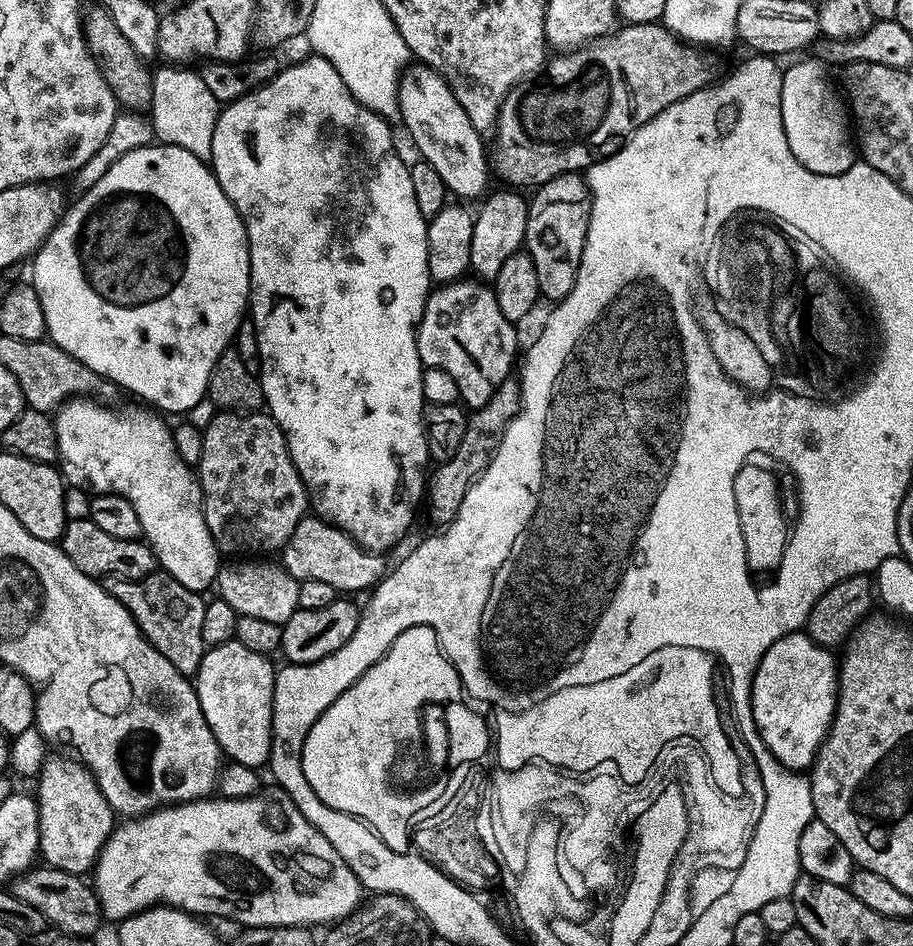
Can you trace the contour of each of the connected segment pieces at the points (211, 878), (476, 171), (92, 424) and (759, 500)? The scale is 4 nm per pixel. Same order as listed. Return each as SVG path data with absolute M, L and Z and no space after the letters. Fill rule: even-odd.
M279 786L261 787L259 792L252 796L247 796L241 800L225 800L223 798L205 798L202 800L191 800L185 804L169 804L162 808L156 808L153 812L148 812L145 816L134 816L125 819L124 824L117 823L113 827L112 833L108 835L107 842L102 846L100 857L96 860L94 869L94 887L96 897L100 903L101 913L108 916L113 922L125 920L127 916L133 916L136 912L144 912L147 908L163 906L166 908L177 908L183 912L191 912L192 915L201 918L208 916L221 916L224 920L233 920L234 923L240 924L244 928L294 928L297 926L317 926L316 924L327 925L329 922L339 922L347 920L357 908L361 907L362 889L360 880L342 862L342 854L322 838L320 831L294 806L290 794L286 794Z
M413 63L405 68L400 78L400 120L408 127L419 155L438 170L453 197L461 196L456 197L461 201L479 201L489 191L490 164L486 159L486 148L484 152L484 144L480 141L482 134L474 130L470 118L466 118L466 110L462 110L462 102L454 98L454 90L450 90L448 83L425 64Z
M73 398L68 401L66 404L60 405L58 411L55 413L54 419L56 421L56 437L58 438L58 450L60 451L60 455L58 457L59 464L58 467L67 483L71 485L73 488L81 488L82 491L95 494L101 496L102 494L118 494L122 498L126 498L126 502L130 502L130 506L134 506L134 510L138 513L138 522L142 522L142 530L144 531L143 539L149 544L152 548L153 554L156 556L159 567L163 569L163 571L167 572L169 576L172 576L178 582L182 582L182 586L186 586L190 589L191 592L199 592L201 594L207 593L207 588L210 589L217 583L217 573L220 571L222 567L222 556L216 547L216 543L214 542L214 538L210 534L210 530L206 526L206 518L204 517L204 495L202 494L202 490L200 489L200 481L198 479L197 473L194 471L193 465L187 464L178 454L178 450L174 446L174 438L172 437L172 428L170 424L167 424L165 417L161 415L159 411L153 410L148 406L139 406L140 408L120 408L121 406L109 406L106 404L102 404L97 402L92 398Z
M760 449L760 454L745 455L748 465L743 465L738 470L735 478L734 498L735 508L738 510L740 529L743 534L743 545L746 546L746 562L751 573L773 573L780 567L784 552L790 542L790 526L786 524L786 518L778 496L777 475L762 466L756 466L755 460L762 460L762 456L783 464L783 457L773 456L771 450Z

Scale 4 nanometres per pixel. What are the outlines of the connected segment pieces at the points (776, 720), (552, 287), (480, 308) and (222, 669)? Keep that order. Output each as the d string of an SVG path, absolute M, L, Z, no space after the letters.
M807 631L778 638L762 658L752 679L752 721L769 754L786 769L808 770L816 761L836 713L838 660L815 644Z
M575 172L562 174L539 185L531 193L524 248L534 262L534 274L538 274L538 290L545 301L567 300L570 290L574 290L578 266L582 262L586 246L591 209L592 194L588 190L588 181Z
M468 279L441 284L429 291L420 326L416 329L416 345L421 365L446 370L458 386L460 400L475 410L486 406L494 390L513 375L512 363L518 360L517 325L498 310L498 298L487 283Z
M230 639L224 644L213 644L207 649L202 658L202 662L198 666L194 677L194 687L198 694L198 702L202 706L202 714L206 714L206 722L210 726L210 730L214 734L214 738L220 744L221 753L231 763L241 764L242 766L250 766L251 768L260 770L267 765L268 755L272 749L272 703L274 702L274 682L276 681L277 669L272 668L273 661L269 657L262 654L254 654L254 650L248 649L246 646L242 646L242 642L238 642L236 639Z

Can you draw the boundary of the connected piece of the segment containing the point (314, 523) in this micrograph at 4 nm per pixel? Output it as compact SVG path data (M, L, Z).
M305 514L298 522L298 526L294 526L294 534L290 534L290 538L282 549L283 556L283 568L294 579L327 582L330 586L334 586L340 594L360 592L363 588L371 590L386 575L385 557L381 553L368 551L357 540L337 528L335 524L330 524L315 514Z

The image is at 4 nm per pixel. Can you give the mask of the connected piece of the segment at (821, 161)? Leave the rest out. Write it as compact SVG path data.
M819 59L800 60L789 68L783 69L782 78L782 126L786 130L786 142L790 142L790 150L806 170L823 176L837 176L857 163L858 148L854 143L854 128L850 123L850 109L845 97L832 85L828 77L829 69Z

